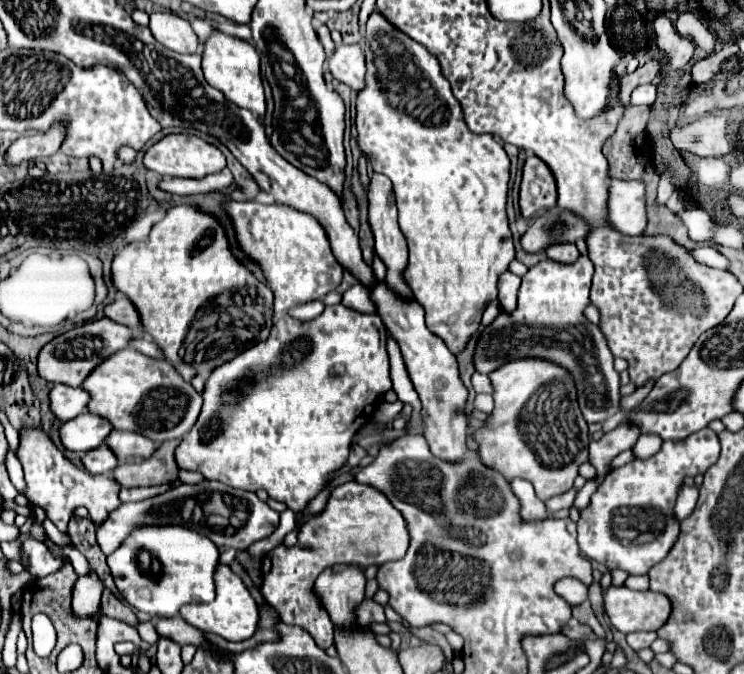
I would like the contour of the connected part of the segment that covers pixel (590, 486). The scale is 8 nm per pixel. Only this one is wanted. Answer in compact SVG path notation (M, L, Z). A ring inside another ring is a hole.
M602 479L586 481L586 485L578 491L578 495L576 495L576 499L574 499L574 507L576 507L578 511L582 511L582 509L588 507L588 503L590 503L590 495L596 491L596 487L600 485L600 481L602 481Z

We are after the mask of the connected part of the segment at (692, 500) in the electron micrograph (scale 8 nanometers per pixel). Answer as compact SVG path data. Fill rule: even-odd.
M684 485L682 491L680 491L680 495L678 495L678 503L676 503L676 507L674 507L676 517L678 517L680 521L686 519L686 517L694 511L696 501L698 501L698 489Z

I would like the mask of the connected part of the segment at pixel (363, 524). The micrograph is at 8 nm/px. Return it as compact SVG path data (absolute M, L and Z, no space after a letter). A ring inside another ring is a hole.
M358 481L344 483L332 491L322 515L304 523L300 531L300 545L280 545L270 551L270 569L264 573L260 593L270 605L278 607L282 623L304 629L312 635L320 649L328 649L334 643L334 625L328 611L320 607L312 593L314 579L320 571L338 563L366 569L370 565L396 561L406 555L408 543L410 535L406 521L384 493L370 485L360 485Z

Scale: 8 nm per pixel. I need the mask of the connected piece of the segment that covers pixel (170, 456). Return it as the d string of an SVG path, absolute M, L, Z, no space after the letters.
M166 441L158 445L158 451L142 461L142 463L124 463L118 465L114 471L114 477L124 487L150 487L150 485L162 485L172 483L178 479L180 467L174 459L174 449L178 447L178 441Z

